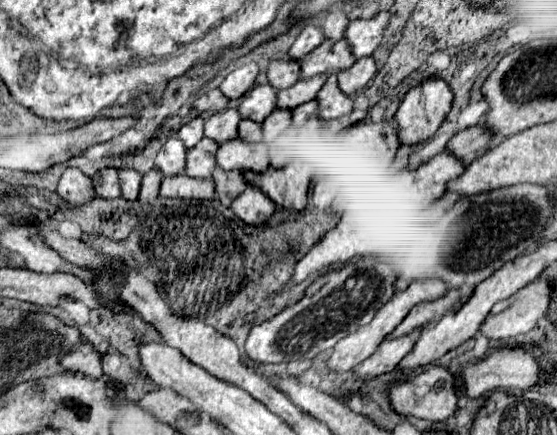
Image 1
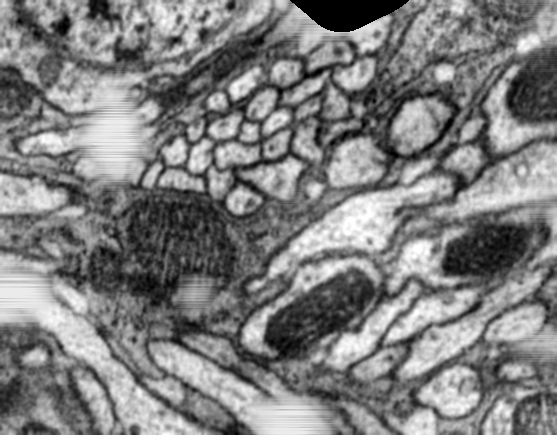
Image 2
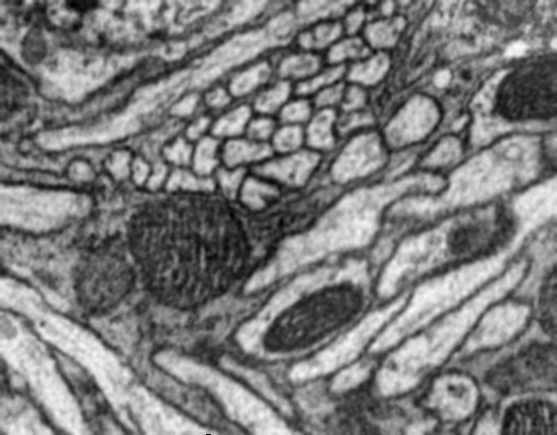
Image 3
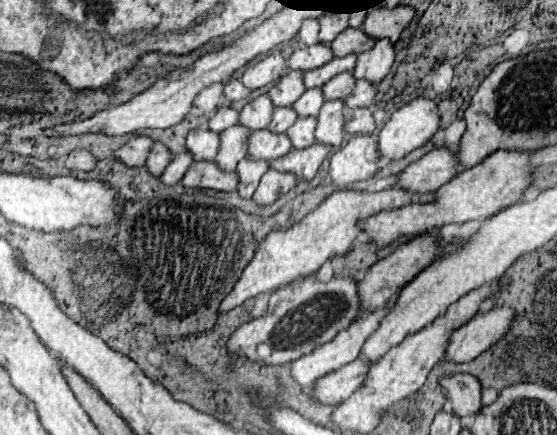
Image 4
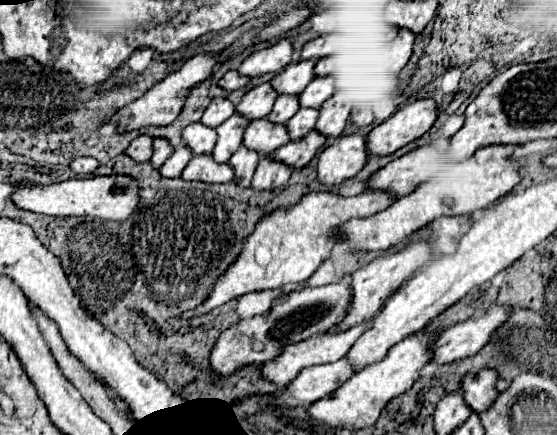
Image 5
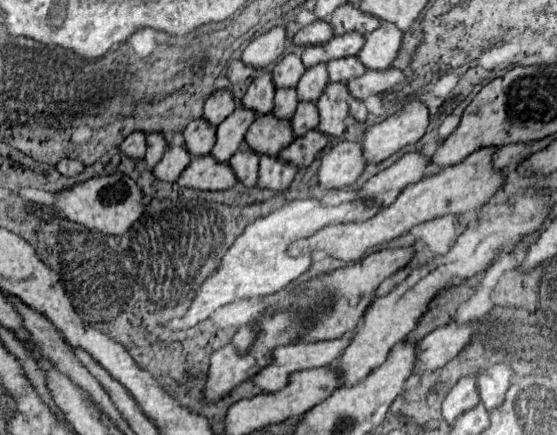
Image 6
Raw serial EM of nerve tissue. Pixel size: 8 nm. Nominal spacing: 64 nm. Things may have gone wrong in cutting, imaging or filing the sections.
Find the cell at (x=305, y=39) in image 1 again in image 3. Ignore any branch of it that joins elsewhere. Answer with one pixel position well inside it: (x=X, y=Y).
(x=326, y=32)

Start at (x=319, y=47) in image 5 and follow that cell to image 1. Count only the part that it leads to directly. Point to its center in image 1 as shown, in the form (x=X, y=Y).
(x=283, y=73)

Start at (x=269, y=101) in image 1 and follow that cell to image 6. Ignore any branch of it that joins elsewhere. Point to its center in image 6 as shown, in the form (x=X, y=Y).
(x=288, y=73)

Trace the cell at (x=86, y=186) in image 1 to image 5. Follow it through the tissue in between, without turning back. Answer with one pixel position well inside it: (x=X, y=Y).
(x=83, y=164)

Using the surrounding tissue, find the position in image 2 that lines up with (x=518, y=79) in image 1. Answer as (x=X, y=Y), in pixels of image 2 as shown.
(x=528, y=90)

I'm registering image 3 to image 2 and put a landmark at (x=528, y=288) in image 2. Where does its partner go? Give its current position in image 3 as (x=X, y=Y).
(x=520, y=275)

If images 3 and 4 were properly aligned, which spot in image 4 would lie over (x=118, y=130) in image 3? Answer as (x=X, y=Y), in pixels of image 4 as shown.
(x=128, y=126)

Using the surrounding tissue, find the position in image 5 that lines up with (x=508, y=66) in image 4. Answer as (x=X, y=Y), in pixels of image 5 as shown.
(x=517, y=69)

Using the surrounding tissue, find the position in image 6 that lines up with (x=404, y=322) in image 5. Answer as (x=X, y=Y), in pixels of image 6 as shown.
(x=401, y=319)

